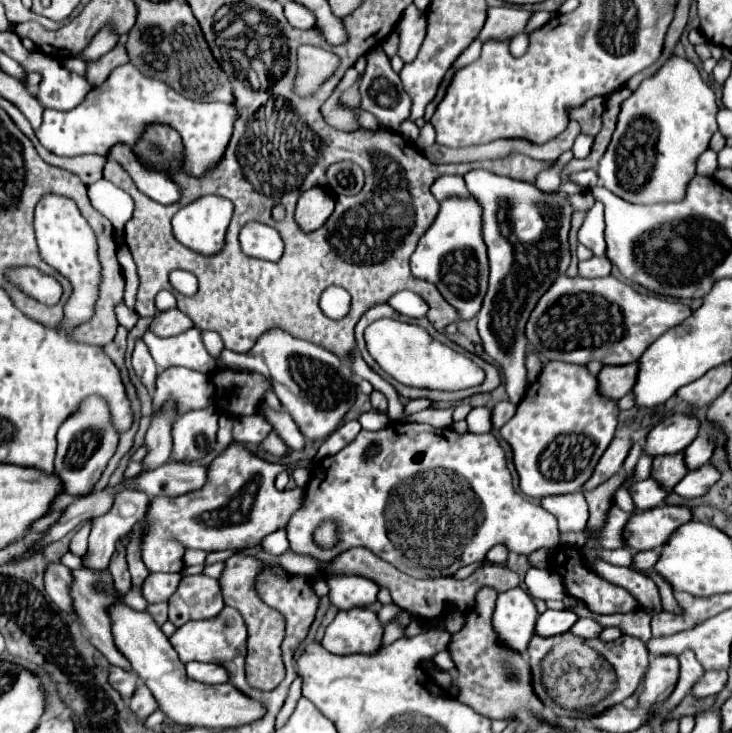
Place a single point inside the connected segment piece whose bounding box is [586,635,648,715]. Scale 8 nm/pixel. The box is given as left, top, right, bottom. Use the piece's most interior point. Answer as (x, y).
(628, 655)

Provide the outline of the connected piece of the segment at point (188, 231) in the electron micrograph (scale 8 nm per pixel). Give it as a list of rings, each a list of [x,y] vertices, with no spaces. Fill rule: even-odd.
[[[200,197],[198,201],[190,203],[188,207],[182,207],[174,219],[172,219],[172,227],[174,227],[174,237],[188,249],[200,253],[200,255],[206,255],[206,257],[212,257],[216,255],[222,247],[224,247],[224,235],[226,235],[226,229],[228,229],[228,223],[230,223],[230,217],[232,217],[232,203],[228,199],[222,199],[222,197]]]

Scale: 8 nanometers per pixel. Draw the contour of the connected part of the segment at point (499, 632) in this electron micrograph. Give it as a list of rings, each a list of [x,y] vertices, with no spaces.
[[[520,587],[500,593],[492,615],[494,633],[500,645],[516,649],[518,653],[524,653],[528,647],[528,641],[534,635],[536,617],[538,617],[538,611],[530,595],[524,593]]]

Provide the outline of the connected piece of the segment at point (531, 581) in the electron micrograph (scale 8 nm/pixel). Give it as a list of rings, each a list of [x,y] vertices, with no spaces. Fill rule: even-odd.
[[[530,567],[524,583],[526,583],[526,587],[534,599],[548,601],[548,599],[564,599],[566,597],[564,583],[552,569]]]

